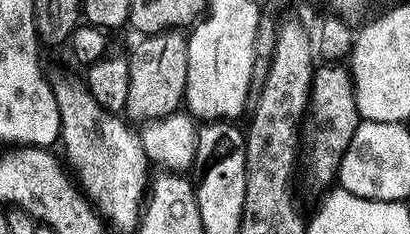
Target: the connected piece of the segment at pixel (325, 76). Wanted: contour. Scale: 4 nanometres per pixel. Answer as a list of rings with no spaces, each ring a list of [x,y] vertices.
[[[321,62],[313,69],[313,85],[309,91],[309,110],[303,121],[307,129],[309,176],[317,184],[334,183],[340,160],[352,135],[362,122],[359,106],[355,106],[352,71],[344,63]]]

